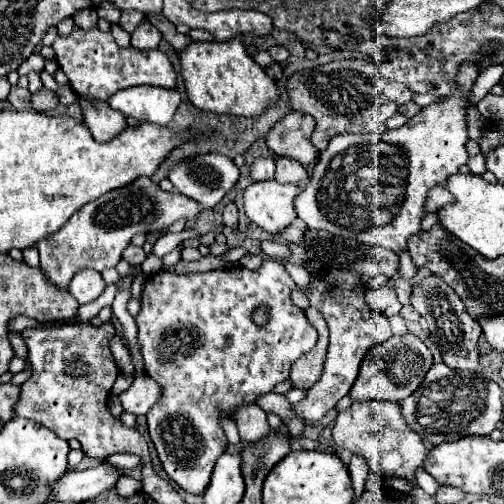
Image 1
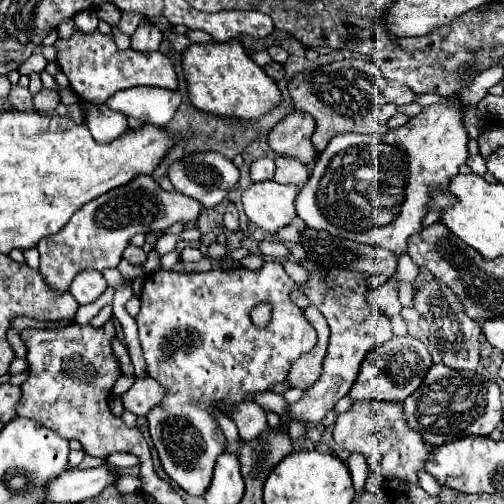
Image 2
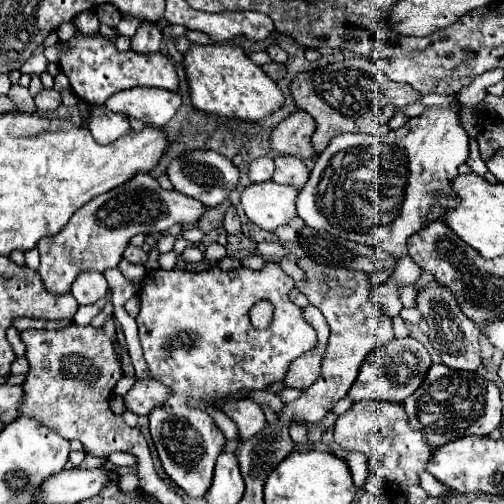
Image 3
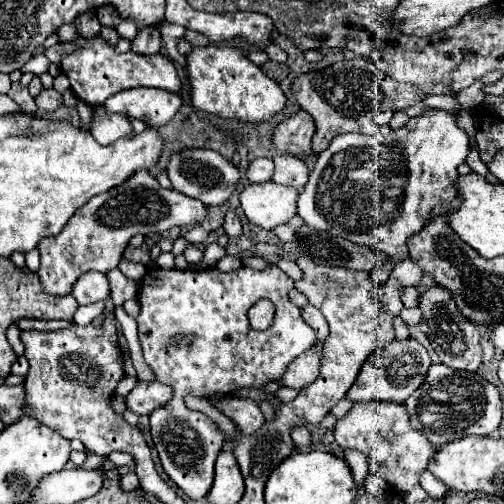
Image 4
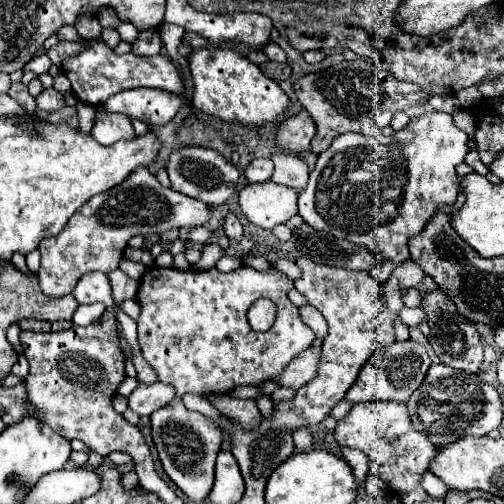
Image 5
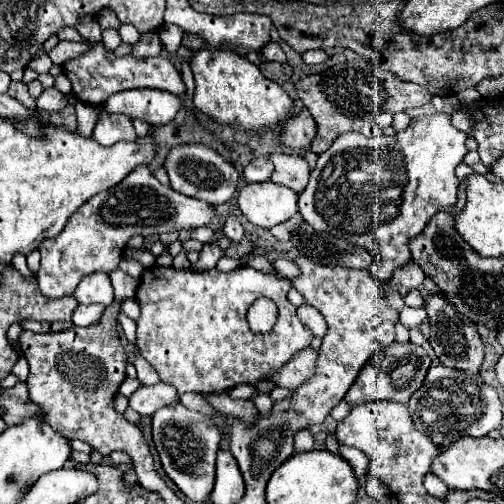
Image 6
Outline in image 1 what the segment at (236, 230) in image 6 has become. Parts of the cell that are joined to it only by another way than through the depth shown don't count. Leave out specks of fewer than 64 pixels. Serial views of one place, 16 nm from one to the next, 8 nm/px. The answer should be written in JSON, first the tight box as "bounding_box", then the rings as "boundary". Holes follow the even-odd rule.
{"bounding_box":[224,200,238,228],"boundary":[[[232,200],[224,208],[224,224],[232,226],[232,228],[236,228],[236,224],[238,224],[238,208],[236,208],[236,202],[232,202]]]}

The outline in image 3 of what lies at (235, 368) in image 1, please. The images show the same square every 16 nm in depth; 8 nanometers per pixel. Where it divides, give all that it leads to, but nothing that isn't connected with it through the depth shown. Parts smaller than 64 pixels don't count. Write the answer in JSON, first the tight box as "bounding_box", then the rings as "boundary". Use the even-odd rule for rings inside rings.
{"bounding_box":[136,262,316,496],"boundary":[[[266,262],[262,270],[248,270],[244,266],[230,272],[224,272],[220,268],[206,272],[178,272],[160,268],[146,274],[144,288],[138,296],[142,306],[136,318],[140,344],[152,378],[170,388],[168,400],[164,400],[160,408],[154,408],[148,414],[150,434],[164,472],[188,496],[204,496],[204,492],[212,484],[216,458],[220,452],[224,452],[226,444],[226,438],[212,416],[204,408],[190,406],[188,400],[196,398],[208,406],[218,408],[224,402],[242,400],[244,394],[250,394],[254,390],[266,390],[272,384],[284,380],[292,360],[316,346],[316,330],[304,320],[302,310],[288,298],[292,288],[294,280],[280,268],[278,262]],[[260,300],[268,300],[274,306],[274,318],[266,330],[254,328],[248,316],[252,306]]]}

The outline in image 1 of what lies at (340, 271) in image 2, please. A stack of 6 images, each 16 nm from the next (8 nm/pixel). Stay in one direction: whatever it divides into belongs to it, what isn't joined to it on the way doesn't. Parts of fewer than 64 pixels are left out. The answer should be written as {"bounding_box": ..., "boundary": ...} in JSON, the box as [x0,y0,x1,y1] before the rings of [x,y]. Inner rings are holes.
{"bounding_box":[294,268,392,422],"boundary":[[[323,268],[311,271],[310,277],[312,280],[308,300],[310,306],[314,306],[324,316],[330,328],[330,346],[328,346],[322,378],[308,390],[308,396],[300,404],[296,404],[294,410],[306,422],[320,422],[324,414],[330,408],[334,408],[342,396],[350,392],[358,376],[358,368],[364,354],[382,340],[388,340],[392,336],[392,330],[388,318],[366,304],[366,282],[358,272]]]}

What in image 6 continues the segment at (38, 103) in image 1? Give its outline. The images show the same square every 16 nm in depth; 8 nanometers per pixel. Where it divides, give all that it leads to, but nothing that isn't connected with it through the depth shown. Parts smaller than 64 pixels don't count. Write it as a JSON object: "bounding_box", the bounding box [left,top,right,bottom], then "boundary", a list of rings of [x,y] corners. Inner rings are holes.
{"bounding_box":[36,88,66,112],"boundary":[[[48,88],[36,98],[36,106],[38,110],[44,110],[44,112],[56,112],[66,106],[66,96],[56,88]]]}

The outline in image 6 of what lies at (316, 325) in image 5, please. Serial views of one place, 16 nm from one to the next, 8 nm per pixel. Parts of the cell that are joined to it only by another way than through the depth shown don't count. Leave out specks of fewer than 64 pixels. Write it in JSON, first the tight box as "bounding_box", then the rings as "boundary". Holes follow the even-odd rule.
{"bounding_box":[298,304,327,338],"boundary":[[[304,304],[304,306],[306,306],[306,308],[300,308],[300,310],[298,310],[300,320],[312,330],[314,335],[323,338],[327,331],[327,324],[326,320],[324,320],[324,316],[313,306],[308,306],[308,304]]]}

